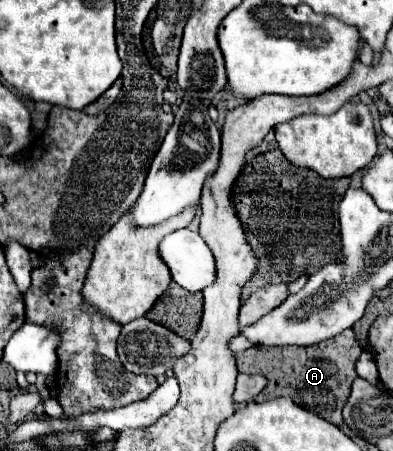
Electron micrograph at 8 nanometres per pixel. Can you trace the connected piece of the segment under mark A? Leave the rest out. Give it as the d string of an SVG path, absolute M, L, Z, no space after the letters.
M352 330L342 332L340 336L328 338L320 344L314 344L308 348L298 348L298 358L296 356L288 358L288 350L284 350L282 354L274 354L274 356L282 356L282 358L264 358L264 354L260 354L260 348L256 348L256 346L248 348L248 350L236 354L238 370L240 370L240 354L244 354L242 356L244 368L248 368L248 364L250 364L250 372L264 374L268 378L268 384L260 392L256 402L278 398L278 396L290 396L296 404L300 404L306 410L312 410L320 418L324 418L336 426L342 424L342 408L350 396L352 380L358 376L354 370L354 364L356 364L358 356L362 354L362 348L354 340Z

